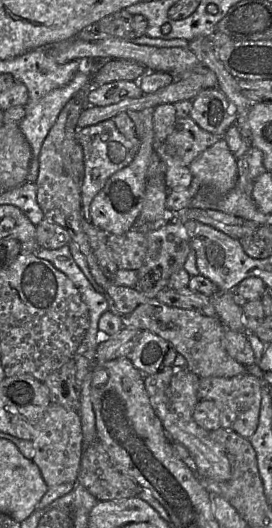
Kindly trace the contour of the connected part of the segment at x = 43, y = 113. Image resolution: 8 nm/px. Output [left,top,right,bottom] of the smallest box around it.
[18,62,97,183]

